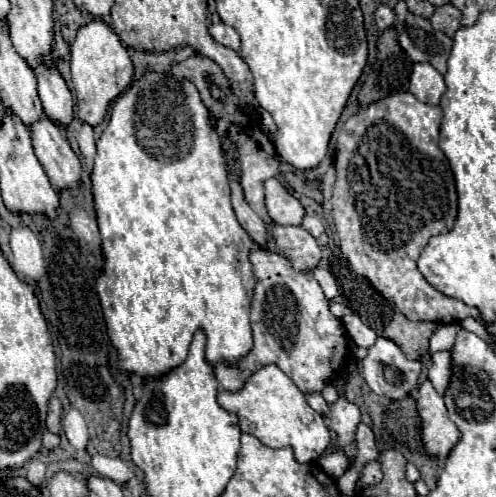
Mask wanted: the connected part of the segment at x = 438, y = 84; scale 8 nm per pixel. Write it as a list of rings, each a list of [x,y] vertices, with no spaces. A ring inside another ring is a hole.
[[[416,64],[408,90],[426,104],[438,104],[442,94],[446,92],[444,76],[432,64]]]

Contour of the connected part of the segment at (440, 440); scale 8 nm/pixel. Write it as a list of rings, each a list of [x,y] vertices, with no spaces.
[[[426,380],[418,388],[418,416],[422,418],[422,428],[420,428],[420,438],[422,446],[428,456],[434,458],[446,458],[454,444],[460,440],[460,432],[456,424],[448,418],[444,398],[434,392],[434,386]]]

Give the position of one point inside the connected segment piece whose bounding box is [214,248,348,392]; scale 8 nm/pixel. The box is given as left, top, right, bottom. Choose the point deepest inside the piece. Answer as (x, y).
(292, 326)

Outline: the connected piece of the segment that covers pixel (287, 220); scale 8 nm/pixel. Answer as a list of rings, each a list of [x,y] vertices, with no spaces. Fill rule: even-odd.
[[[278,178],[266,180],[266,208],[270,218],[282,226],[298,226],[306,214],[302,204],[282,186]]]

